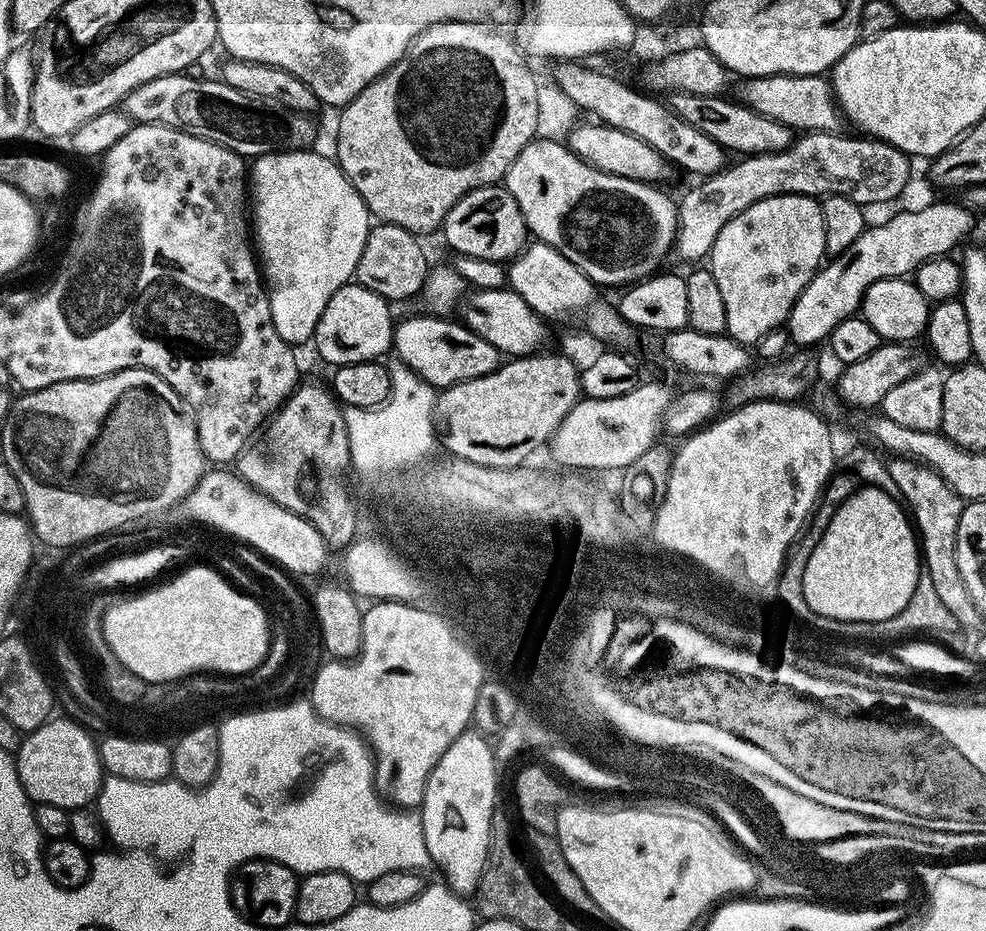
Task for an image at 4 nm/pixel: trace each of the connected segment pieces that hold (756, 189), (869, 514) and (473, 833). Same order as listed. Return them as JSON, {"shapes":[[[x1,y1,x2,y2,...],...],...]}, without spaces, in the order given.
{"shapes":[[[808,132,801,140,793,139,789,143,787,148,784,148,781,152,757,152,754,156,744,156,737,164,729,163,726,167,722,168,719,174,715,176,709,176,707,178,701,179,696,182,696,185,685,194,684,197,679,197,678,200,678,211,680,214,680,231,676,233,676,242,674,245,675,251,681,252,688,260,700,260,709,255,714,246,714,238,718,238,718,234,722,230,722,226,726,226,726,222,730,222,730,218,734,218,742,210,746,210,750,206,754,206,754,202,759,200,764,200,767,196,811,196,813,198,828,198,833,194,837,196,848,197,854,204,859,206,866,203,874,203,885,201,890,198,894,198,902,190,902,186,906,185,908,177,910,175,910,168,908,168,908,163,910,163,910,157,906,152,899,152,896,147,892,144,885,144,882,140,877,140,875,138,860,138,864,140,855,140,852,136,840,136,836,132]],[[871,486,857,487,852,496,846,498,841,505,838,505,833,520,826,526,825,533,821,540,814,546,813,553,810,554,809,561,803,568,802,590,805,592,805,600,809,604,812,612,826,619,849,620,850,622,878,622,882,623,886,619,892,619,903,613,908,603,912,600,912,595,916,592,916,583,922,580,922,557,915,527,906,511,905,505,895,496,884,493,882,489]],[[469,730,462,733,451,746,446,750,446,754,442,754,442,758,438,762,438,766,434,766,434,770,430,774,430,778,426,782,426,790,424,791,424,802,418,809,420,817,420,825,424,831,424,849,428,852,428,860,431,863,436,863,440,867,440,872,445,876,447,887,454,892,461,894,475,893,476,888,480,885,480,879,484,873,484,867,488,865,488,849,492,847,492,811,498,807,498,800,496,800,496,768,498,768,498,761,493,756,493,745,480,732,476,730]]]}

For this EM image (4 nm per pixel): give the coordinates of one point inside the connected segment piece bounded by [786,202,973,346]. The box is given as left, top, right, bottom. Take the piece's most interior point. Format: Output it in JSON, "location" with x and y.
{"location":[882,252]}

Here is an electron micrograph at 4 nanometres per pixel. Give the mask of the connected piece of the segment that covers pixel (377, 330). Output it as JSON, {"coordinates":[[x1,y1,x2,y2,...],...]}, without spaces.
{"coordinates":[[343,284,326,302,320,321,316,324,314,345,316,352,331,366,357,364,363,360,381,359,384,351,394,344,394,319,389,301,384,300,374,290,366,290,361,284]]}

